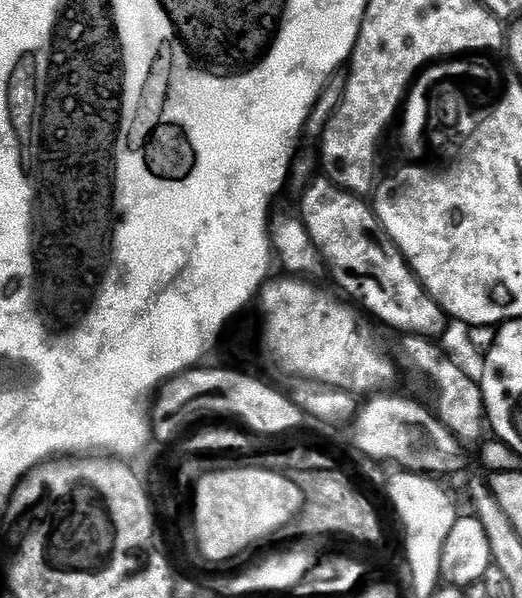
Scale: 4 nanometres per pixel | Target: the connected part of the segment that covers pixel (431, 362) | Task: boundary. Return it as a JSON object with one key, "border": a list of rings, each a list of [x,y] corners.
{"border":[[[409,336],[406,339],[405,352],[409,355],[409,360],[418,368],[425,372],[426,376],[437,387],[437,408],[435,415],[448,432],[452,432],[458,440],[468,442],[468,440],[482,439],[481,431],[486,431],[487,417],[485,414],[485,403],[481,393],[480,383],[472,381],[463,374],[455,363],[451,362],[440,343],[424,336]]]}

